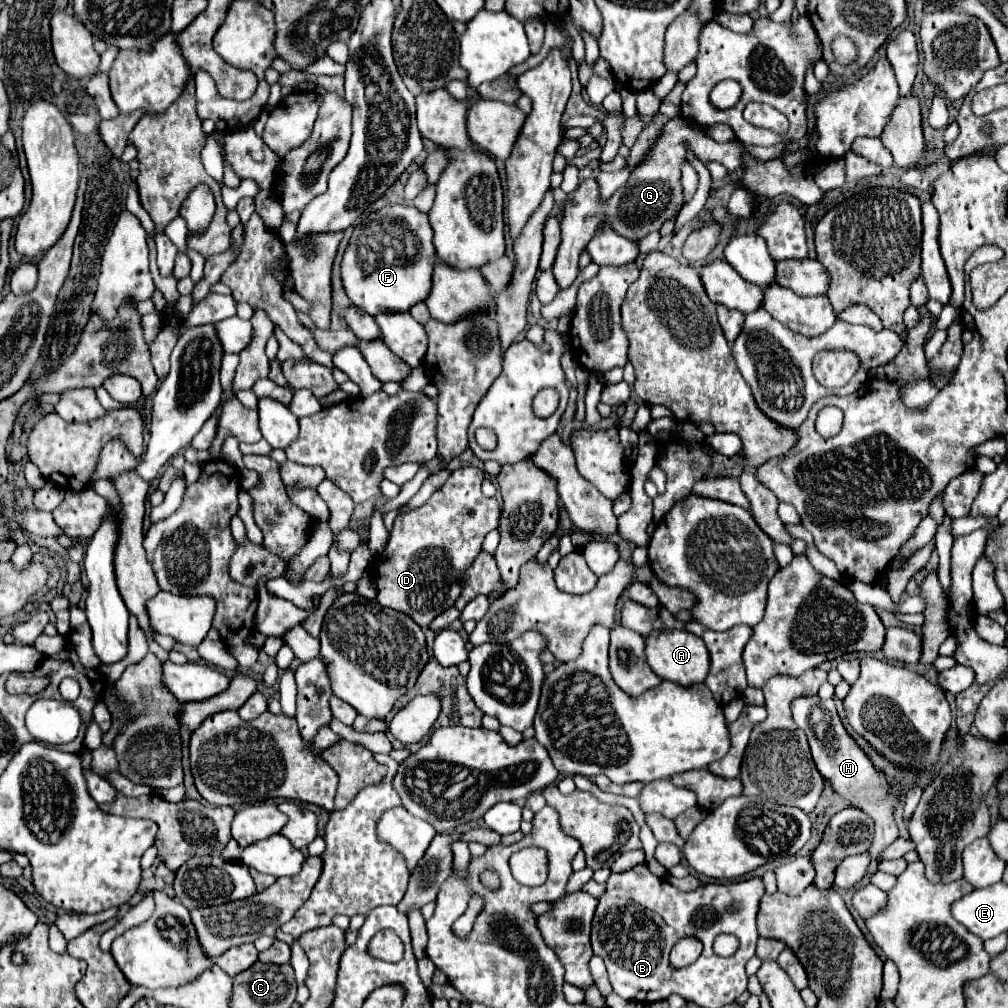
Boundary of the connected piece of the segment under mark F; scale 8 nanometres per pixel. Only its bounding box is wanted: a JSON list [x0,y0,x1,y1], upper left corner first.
[341,203,435,315]

